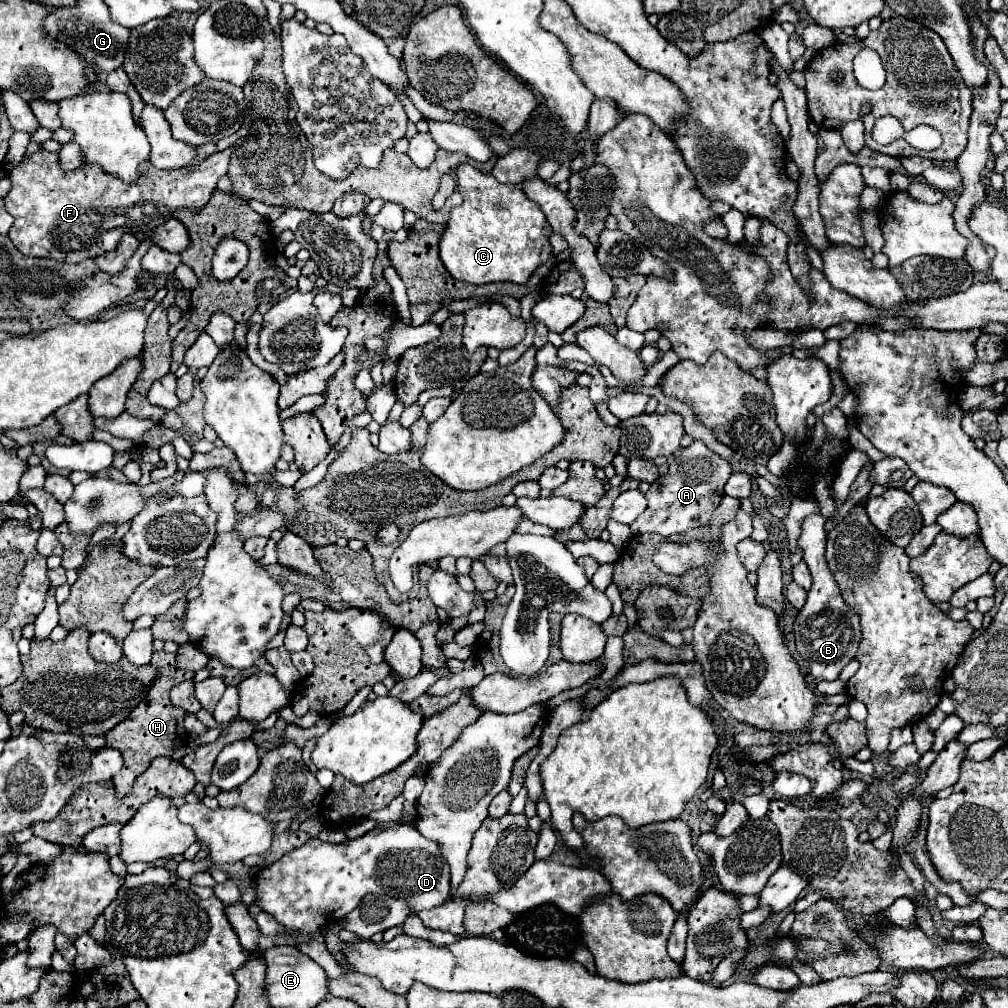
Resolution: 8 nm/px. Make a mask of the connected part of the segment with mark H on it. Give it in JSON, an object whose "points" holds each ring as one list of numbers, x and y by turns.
{"points":[[165,650,153,652,151,666,159,668,159,676,153,682,153,686,149,686,145,700,141,700,141,704,137,704,137,708,133,708,133,712,121,724,117,724,117,728,113,728,113,732,105,734,105,746,117,748,123,754,123,768,113,778,117,798,125,798,127,792,133,790,135,778,145,772,145,768,149,766,149,760,153,760,155,756,171,758,173,746,177,746,177,742,179,742,179,724,183,720,185,710,171,706,169,690,173,688,173,684,191,680,193,672,179,670,175,666,175,654,167,654]]}

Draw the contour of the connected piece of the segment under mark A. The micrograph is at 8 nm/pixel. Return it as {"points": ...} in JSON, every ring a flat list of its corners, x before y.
{"points":[[695,440,687,448,679,448,669,460,669,472,659,476,649,492,645,512,631,524,633,534,683,534,693,528,707,526,713,510,723,498,723,486,731,476,731,466,717,454,713,454,701,440]]}

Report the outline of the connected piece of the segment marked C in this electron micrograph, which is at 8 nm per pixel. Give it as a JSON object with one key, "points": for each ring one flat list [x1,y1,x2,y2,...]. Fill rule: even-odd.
{"points":[[471,164,457,166,457,188,463,194,463,204,451,210,451,218,439,242,439,254,453,280,463,280,469,284,489,284,489,282,513,282,527,284,535,268,553,258,549,244,549,234,553,232,541,214,541,208,529,200,523,190,515,184,501,184,491,174,483,174]]}

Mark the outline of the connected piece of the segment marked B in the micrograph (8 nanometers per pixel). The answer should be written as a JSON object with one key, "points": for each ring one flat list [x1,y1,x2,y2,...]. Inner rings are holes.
{"points":[[815,514,807,516,801,524,801,536,799,536,799,548,803,550,803,560,807,562,813,586,807,592,807,602,799,610,795,618,795,640,797,640,797,652,809,662,809,670,815,676,815,680,837,680,839,672,855,658,857,646,861,640,861,628,859,628,859,616,853,612,841,598,839,586,827,568,825,562,825,518]]}

